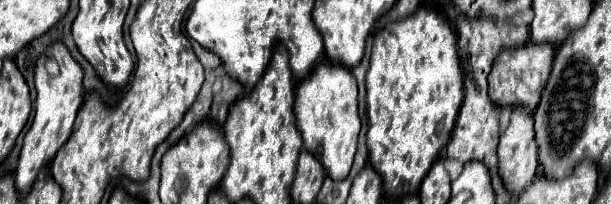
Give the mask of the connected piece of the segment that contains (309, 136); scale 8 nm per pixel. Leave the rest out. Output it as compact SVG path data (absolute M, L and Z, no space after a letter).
M322 63L318 65L310 77L300 81L296 87L296 103L294 115L296 125L304 139L304 149L310 151L324 167L330 179L340 181L346 179L356 153L358 133L360 133L360 117L358 117L358 87L352 71L342 65Z

